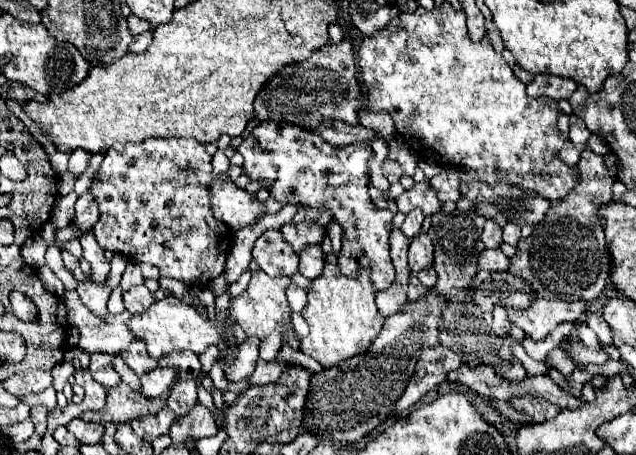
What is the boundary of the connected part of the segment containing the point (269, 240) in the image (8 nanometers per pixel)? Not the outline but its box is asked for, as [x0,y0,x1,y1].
[253,230,299,276]

